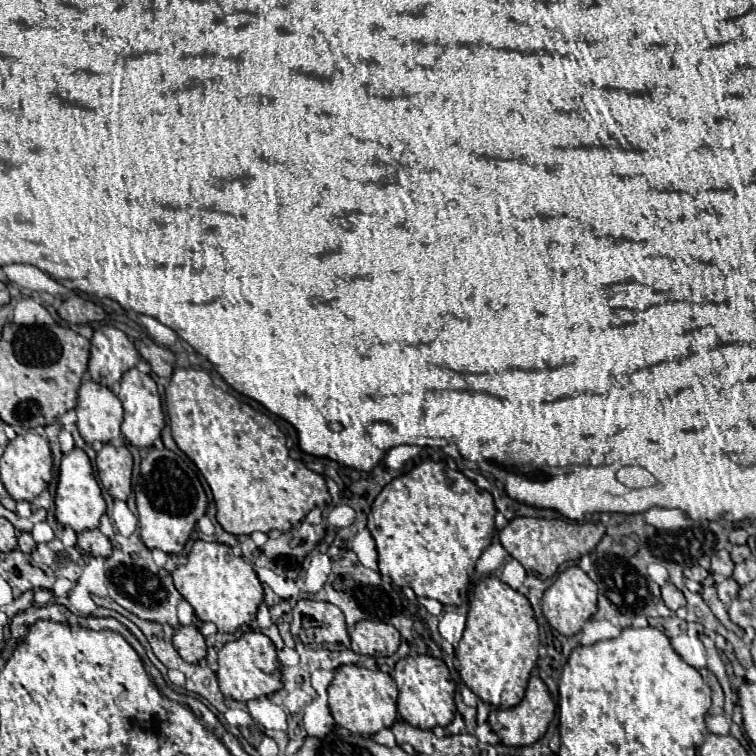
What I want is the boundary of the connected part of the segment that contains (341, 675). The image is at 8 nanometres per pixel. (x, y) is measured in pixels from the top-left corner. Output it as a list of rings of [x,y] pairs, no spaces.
[[[362,665],[338,667],[328,687],[328,705],[334,721],[358,735],[374,735],[384,727],[392,727],[396,721],[396,697],[398,689],[388,673],[382,673],[380,669],[366,669]]]

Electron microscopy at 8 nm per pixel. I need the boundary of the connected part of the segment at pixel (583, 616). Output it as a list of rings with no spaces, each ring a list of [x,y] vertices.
[[[572,565],[564,569],[558,579],[544,591],[542,597],[542,613],[546,621],[562,635],[576,635],[582,625],[596,613],[596,597],[598,597],[598,587],[596,583],[578,567]]]

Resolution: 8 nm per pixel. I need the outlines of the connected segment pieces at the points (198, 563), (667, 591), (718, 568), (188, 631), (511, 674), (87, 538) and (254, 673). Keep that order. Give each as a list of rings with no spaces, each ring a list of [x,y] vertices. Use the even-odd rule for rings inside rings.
[[[194,541],[186,565],[176,567],[172,577],[176,589],[192,605],[200,621],[212,621],[218,631],[226,633],[234,633],[242,625],[248,625],[264,599],[264,589],[254,567],[242,557],[236,557],[228,545],[218,541]]]
[[[664,583],[662,585],[662,599],[664,599],[666,607],[672,609],[672,611],[676,611],[678,607],[684,607],[686,605],[686,599],[684,599],[682,591],[676,589],[672,583]]]
[[[716,553],[716,555],[712,557],[712,567],[710,567],[710,571],[712,571],[714,575],[720,575],[720,577],[730,577],[732,571],[734,571],[734,563],[732,563],[732,559],[728,557],[728,553]]]
[[[194,625],[180,627],[174,633],[174,649],[186,663],[198,663],[206,657],[206,641]]]
[[[484,577],[474,589],[466,629],[456,649],[462,681],[494,707],[518,705],[538,661],[538,645],[538,623],[530,601],[498,577]]]
[[[86,529],[78,533],[78,547],[86,555],[94,555],[94,557],[108,557],[112,553],[110,539],[104,533],[100,533],[100,529]]]
[[[258,631],[242,633],[236,641],[230,641],[220,649],[216,675],[224,697],[236,701],[258,699],[260,695],[272,695],[274,691],[282,689],[280,659],[276,655],[276,647],[264,633]]]

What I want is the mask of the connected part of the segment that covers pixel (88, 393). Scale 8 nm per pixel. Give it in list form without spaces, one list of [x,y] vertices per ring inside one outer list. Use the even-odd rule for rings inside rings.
[[[82,381],[78,389],[78,431],[86,443],[108,443],[120,437],[122,405],[114,391],[96,381]]]

